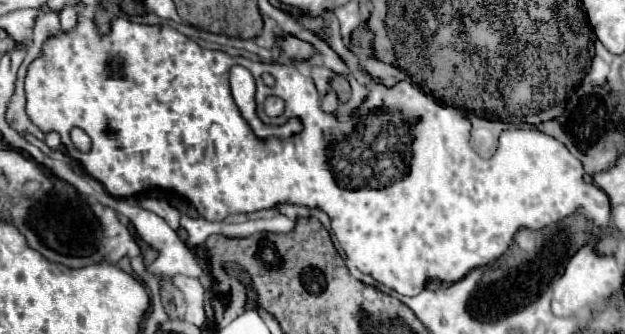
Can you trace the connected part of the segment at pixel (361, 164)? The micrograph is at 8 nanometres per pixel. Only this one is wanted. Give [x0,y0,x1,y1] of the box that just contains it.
[25,17,609,295]

